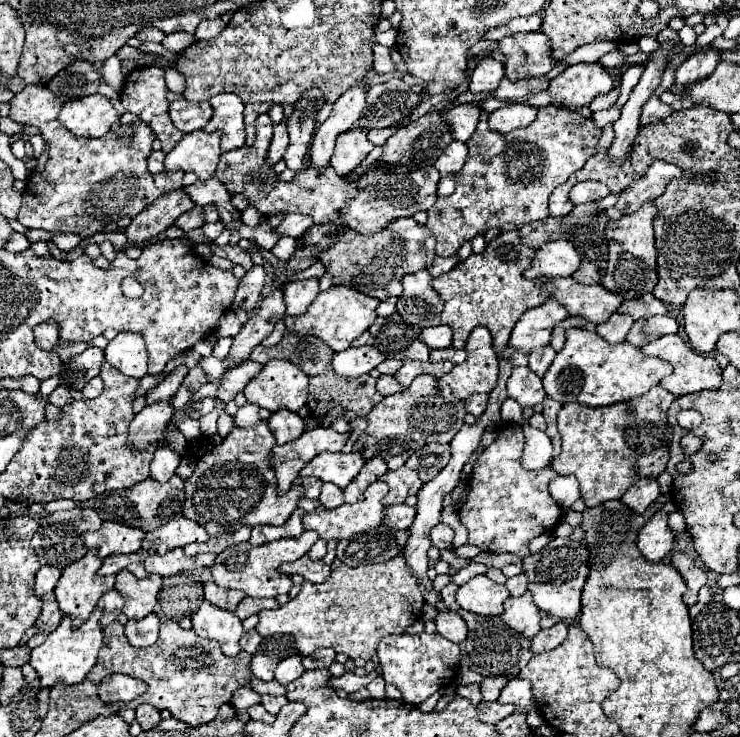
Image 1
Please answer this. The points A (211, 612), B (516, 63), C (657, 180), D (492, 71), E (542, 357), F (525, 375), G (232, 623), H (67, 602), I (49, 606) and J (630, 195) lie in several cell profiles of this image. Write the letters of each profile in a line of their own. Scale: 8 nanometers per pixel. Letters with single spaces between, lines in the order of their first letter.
A G
B
C J
D
E
F
H
I

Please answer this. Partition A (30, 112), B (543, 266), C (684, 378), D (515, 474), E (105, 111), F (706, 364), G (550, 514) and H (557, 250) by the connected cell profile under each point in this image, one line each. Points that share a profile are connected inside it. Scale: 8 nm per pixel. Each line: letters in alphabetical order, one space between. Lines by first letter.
A
B H
C F
D G
E

